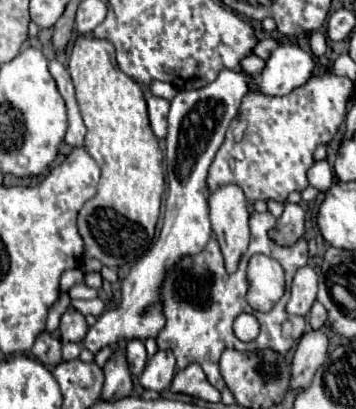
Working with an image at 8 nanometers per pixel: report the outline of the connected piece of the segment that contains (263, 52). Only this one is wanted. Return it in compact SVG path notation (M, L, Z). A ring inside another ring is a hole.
M267 37L267 39L263 39L263 41L257 43L257 47L255 47L253 53L255 53L257 57L261 57L261 59L267 59L267 57L271 55L271 49L275 49L275 45L279 45L279 41Z

